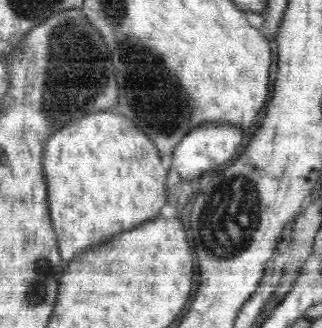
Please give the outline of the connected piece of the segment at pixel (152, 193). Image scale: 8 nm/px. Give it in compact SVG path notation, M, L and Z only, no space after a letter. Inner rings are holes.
M112 108L80 119L50 136L42 154L42 168L48 187L48 210L59 253L65 263L72 262L76 256L98 244L104 244L114 234L128 232L145 221L154 220L167 202L164 192L167 172L160 161L159 149L147 134L142 134L135 121L128 120L123 113L115 112Z

